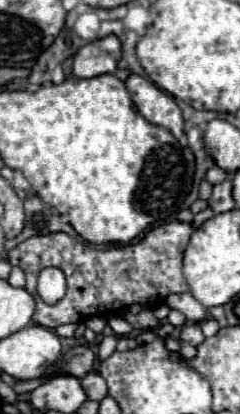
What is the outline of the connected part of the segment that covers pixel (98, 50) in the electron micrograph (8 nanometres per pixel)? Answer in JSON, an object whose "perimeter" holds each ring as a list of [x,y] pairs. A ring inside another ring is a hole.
{"perimeter":[[[109,34],[77,50],[73,62],[73,74],[77,78],[95,78],[101,74],[113,74],[121,60],[121,42]]]}

